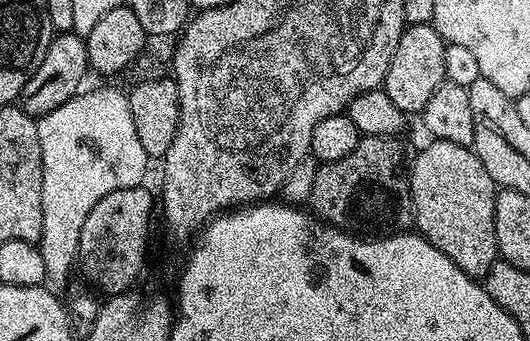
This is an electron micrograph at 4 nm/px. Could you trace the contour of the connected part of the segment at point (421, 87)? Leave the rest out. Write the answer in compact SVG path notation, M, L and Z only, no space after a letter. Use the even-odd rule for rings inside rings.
M415 23L406 26L399 37L399 45L395 45L395 53L391 57L391 65L385 74L383 89L400 111L420 113L431 101L431 93L439 89L445 78L445 45L441 34L433 28L432 23Z

